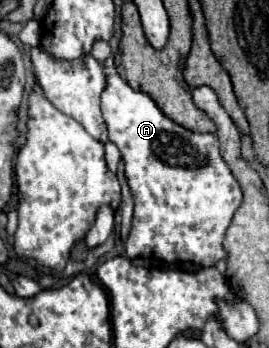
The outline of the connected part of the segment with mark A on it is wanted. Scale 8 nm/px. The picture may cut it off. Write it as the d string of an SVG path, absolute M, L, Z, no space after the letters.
M119 74L107 76L107 88L101 96L101 110L107 122L109 140L119 148L125 162L125 176L135 200L135 214L129 240L125 242L127 258L159 258L165 262L195 262L215 266L227 256L223 246L227 228L235 210L241 206L241 186L219 154L215 134L197 134L167 118L153 98L145 92L135 92Z

